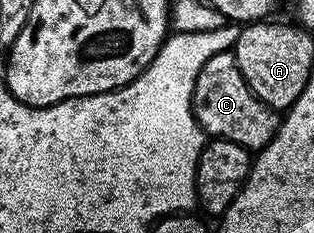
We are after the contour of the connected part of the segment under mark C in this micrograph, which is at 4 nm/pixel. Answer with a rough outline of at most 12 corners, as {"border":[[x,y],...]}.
{"border":[[231,50],[205,60],[191,110],[204,135],[264,150],[280,115]]}

